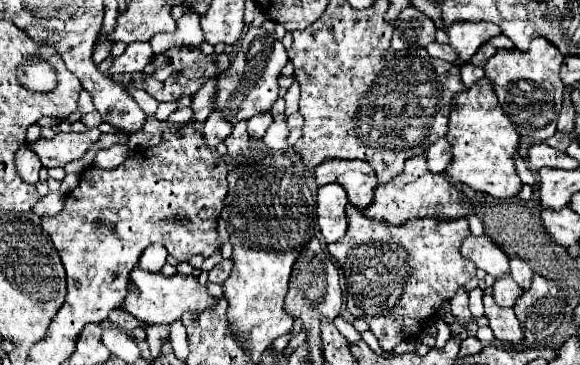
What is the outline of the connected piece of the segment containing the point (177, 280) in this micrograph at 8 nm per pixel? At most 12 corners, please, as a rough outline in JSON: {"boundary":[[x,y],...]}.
{"boundary":[[135,268],[121,308],[145,324],[171,324],[215,308],[197,276]]}

